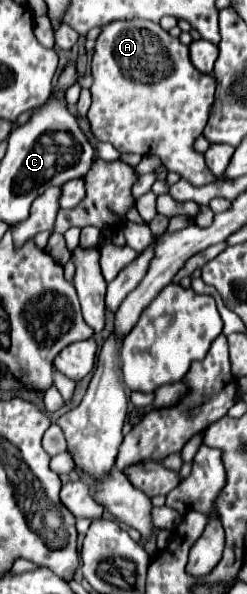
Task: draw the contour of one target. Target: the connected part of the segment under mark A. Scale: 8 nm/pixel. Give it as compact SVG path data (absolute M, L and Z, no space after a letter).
M144 19L108 23L96 41L90 69L94 83L90 87L92 105L88 109L88 119L98 141L112 143L120 153L158 155L168 171L180 173L186 181L198 187L208 185L216 179L206 167L204 155L196 153L192 147L210 119L216 99L216 79L192 67L190 51L180 43L178 37L172 37L158 23Z

